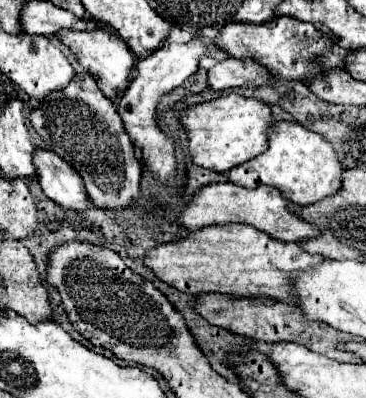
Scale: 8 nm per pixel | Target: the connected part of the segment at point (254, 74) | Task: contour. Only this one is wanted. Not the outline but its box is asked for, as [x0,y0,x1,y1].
[207,59,271,89]

